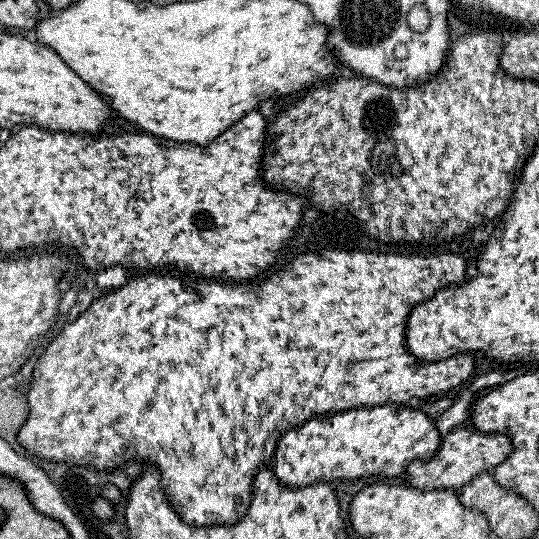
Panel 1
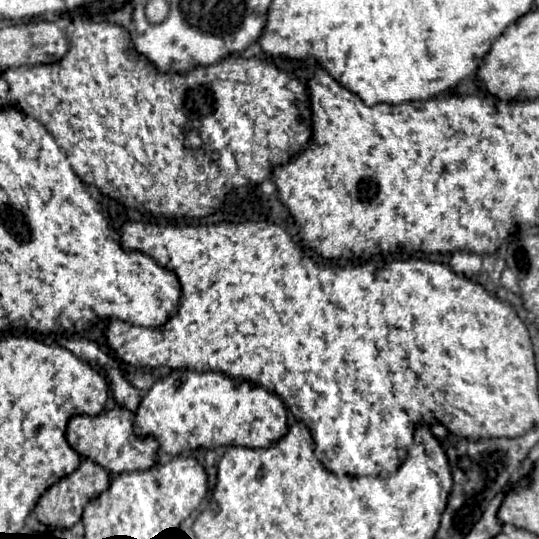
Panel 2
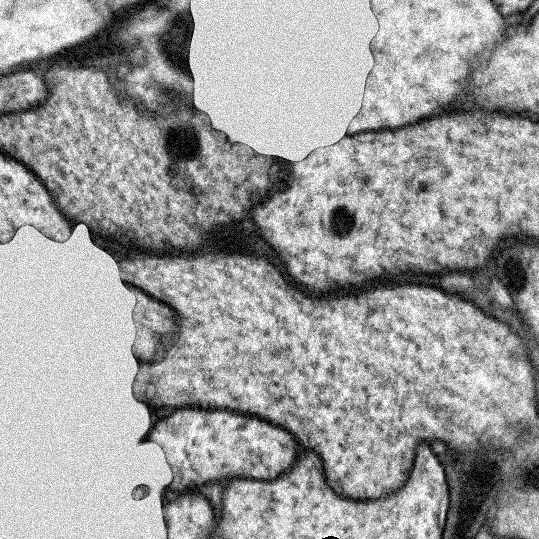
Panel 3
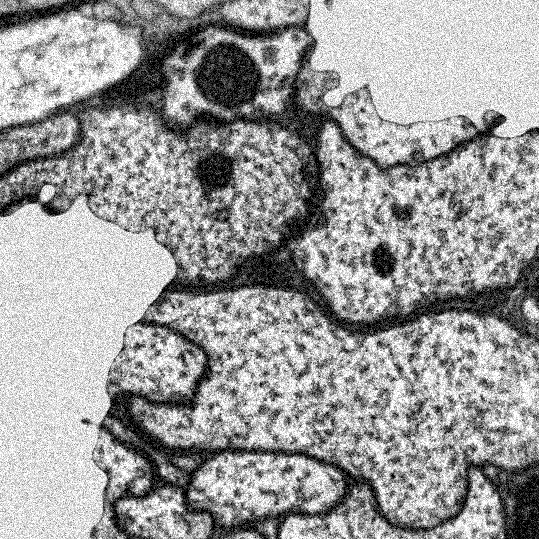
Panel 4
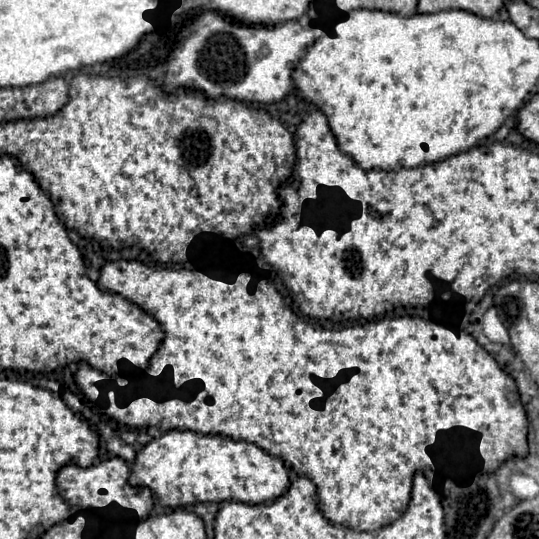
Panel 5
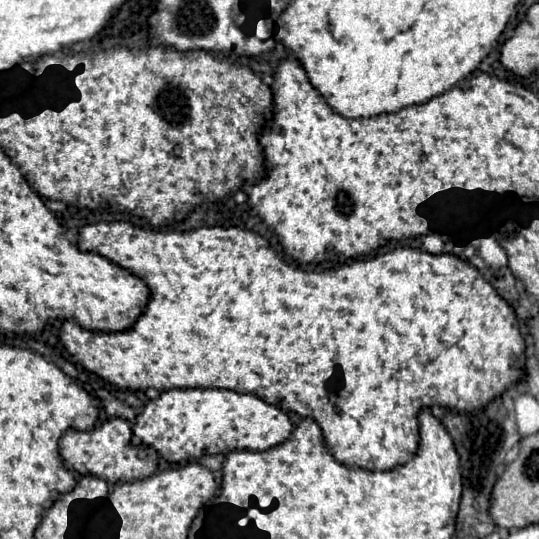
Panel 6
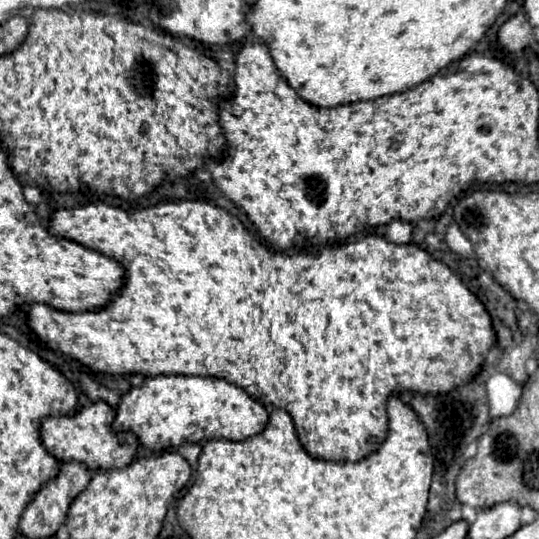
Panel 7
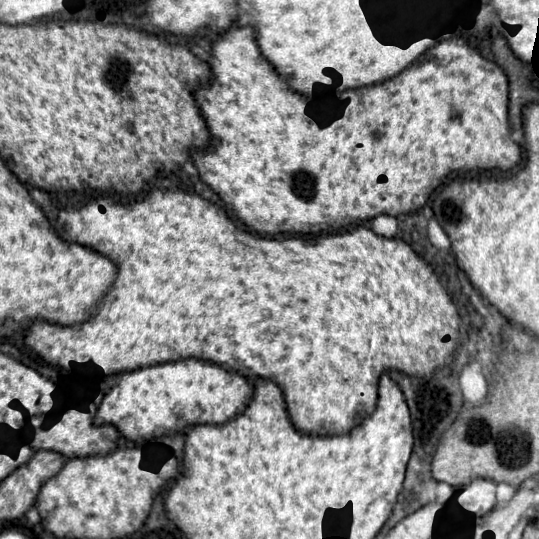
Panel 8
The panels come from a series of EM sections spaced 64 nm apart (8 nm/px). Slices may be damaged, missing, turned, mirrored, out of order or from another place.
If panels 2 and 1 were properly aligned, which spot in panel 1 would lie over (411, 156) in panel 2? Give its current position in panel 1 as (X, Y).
(165, 187)

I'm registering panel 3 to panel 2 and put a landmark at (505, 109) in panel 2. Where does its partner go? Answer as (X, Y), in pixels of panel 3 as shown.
(483, 128)

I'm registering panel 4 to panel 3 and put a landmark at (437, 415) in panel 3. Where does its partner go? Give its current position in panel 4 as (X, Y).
(487, 439)

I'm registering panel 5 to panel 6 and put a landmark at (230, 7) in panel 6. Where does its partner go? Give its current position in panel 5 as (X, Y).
(259, 52)

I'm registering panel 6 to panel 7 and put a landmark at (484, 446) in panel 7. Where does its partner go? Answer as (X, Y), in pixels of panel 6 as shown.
(512, 464)

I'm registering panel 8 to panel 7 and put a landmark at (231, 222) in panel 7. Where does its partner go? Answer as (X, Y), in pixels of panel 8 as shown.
(216, 213)

